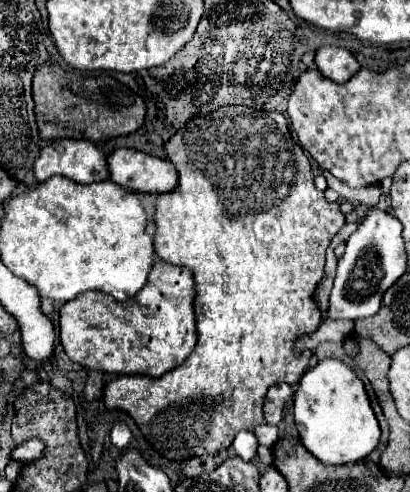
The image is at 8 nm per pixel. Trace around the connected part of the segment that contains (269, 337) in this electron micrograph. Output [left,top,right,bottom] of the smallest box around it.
[104,106,346,460]

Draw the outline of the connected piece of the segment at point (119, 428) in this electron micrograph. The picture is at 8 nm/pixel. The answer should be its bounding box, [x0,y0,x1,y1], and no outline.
[112,422,132,450]

